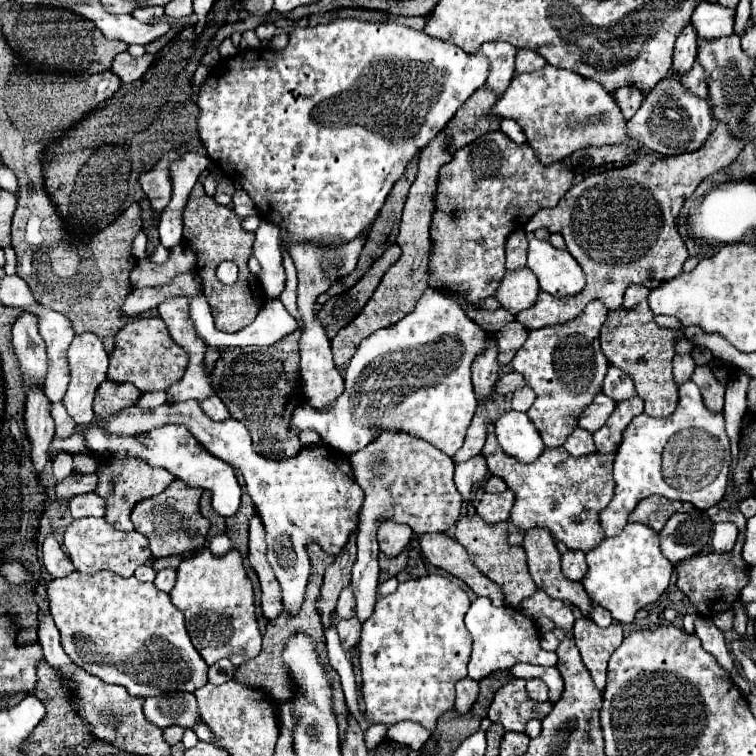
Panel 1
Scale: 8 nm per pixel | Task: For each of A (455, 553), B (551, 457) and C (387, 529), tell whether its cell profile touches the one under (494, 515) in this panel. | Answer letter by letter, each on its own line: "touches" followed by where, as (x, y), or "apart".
A: apart
B: touches (513, 502)
C: apart

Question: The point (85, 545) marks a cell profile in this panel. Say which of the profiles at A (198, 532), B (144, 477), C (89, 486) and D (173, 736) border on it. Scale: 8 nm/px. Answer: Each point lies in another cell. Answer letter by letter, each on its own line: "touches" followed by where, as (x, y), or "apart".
A: touches (147, 539)
B: touches (116, 527)
C: apart
D: apart

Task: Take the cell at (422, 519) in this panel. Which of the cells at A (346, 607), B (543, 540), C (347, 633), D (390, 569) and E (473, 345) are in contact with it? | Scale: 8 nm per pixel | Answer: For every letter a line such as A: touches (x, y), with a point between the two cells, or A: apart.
A: touches (354, 599)
B: apart
C: touches (358, 620)
D: touches (379, 568)
E: touches (410, 436)

